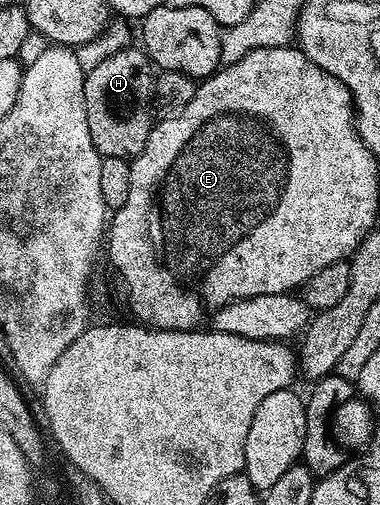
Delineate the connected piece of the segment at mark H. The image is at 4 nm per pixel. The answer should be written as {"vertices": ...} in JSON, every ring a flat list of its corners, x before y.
{"vertices":[[124,49,113,53,101,65,86,72,83,81,85,93,85,113,89,121,89,137,93,137,93,145,99,150,100,156,121,157,128,161,140,155,145,149,145,141,153,126,153,64,142,49]]}

